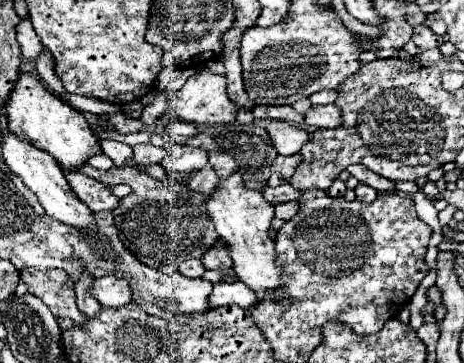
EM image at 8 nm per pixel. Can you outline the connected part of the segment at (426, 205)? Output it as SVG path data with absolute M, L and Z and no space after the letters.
M421 189L413 195L413 201L415 201L415 207L417 207L417 215L419 215L419 219L425 221L425 223L433 229L433 237L431 237L431 241L429 241L429 249L427 249L427 263L429 263L429 267L435 269L437 245L443 241L441 225L439 225L439 219L437 219L437 211L435 211L433 203L425 197L425 193L423 193Z

